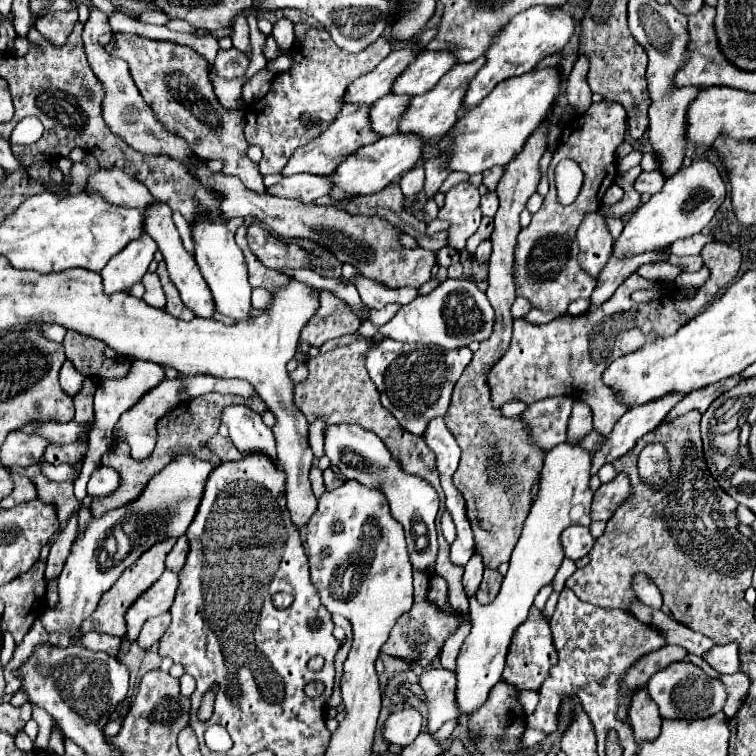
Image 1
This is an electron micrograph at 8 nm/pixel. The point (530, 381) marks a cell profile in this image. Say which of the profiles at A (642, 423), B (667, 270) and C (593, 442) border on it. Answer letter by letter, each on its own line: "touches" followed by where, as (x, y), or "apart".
A: touches (616, 422)
B: touches (649, 278)
C: touches (597, 431)

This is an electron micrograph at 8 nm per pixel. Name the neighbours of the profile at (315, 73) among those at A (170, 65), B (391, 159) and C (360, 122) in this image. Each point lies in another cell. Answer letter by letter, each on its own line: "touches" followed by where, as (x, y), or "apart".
A: touches (244, 126)
B: apart
C: touches (314, 138)

